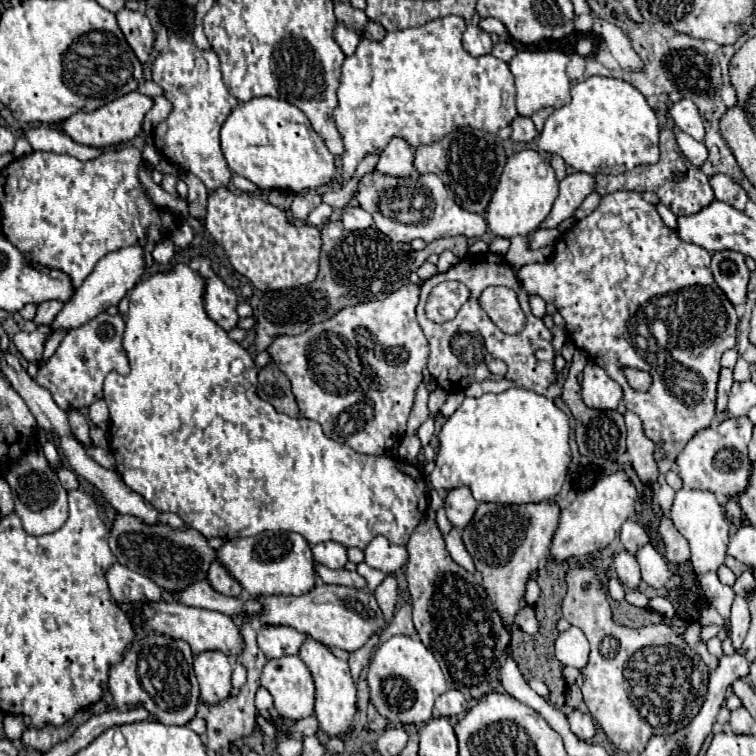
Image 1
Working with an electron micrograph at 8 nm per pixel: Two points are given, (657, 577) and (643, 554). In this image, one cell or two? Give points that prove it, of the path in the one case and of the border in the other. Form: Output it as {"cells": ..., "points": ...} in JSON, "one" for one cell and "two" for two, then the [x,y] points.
{"cells":"one","points":[[655,566]]}

